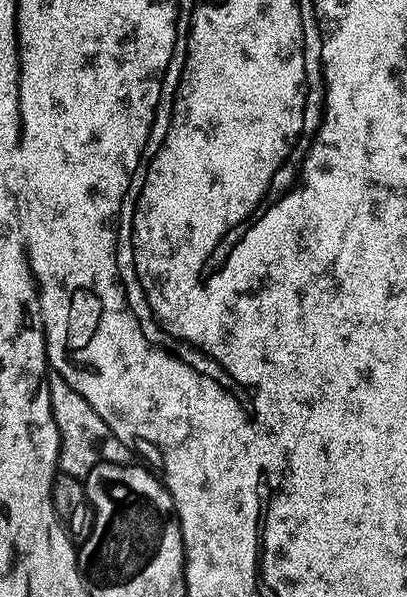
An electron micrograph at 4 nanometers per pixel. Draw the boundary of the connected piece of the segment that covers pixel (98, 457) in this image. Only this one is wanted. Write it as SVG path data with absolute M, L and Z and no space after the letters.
M56 363L49 365L48 386L51 388L51 406L55 423L60 430L61 473L84 482L90 472L103 462L119 466L129 465L133 461L133 449L110 431L109 425L74 388L71 388L63 379L63 375L64 370L60 370Z

